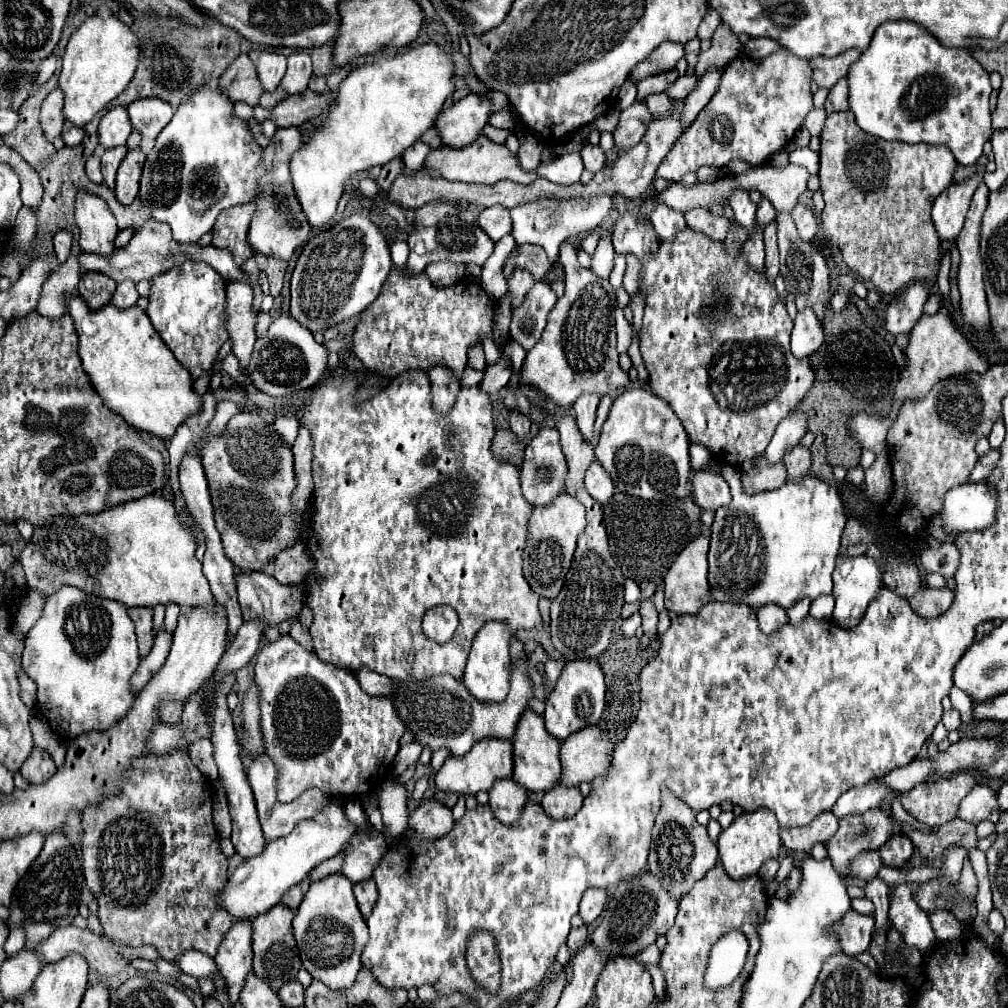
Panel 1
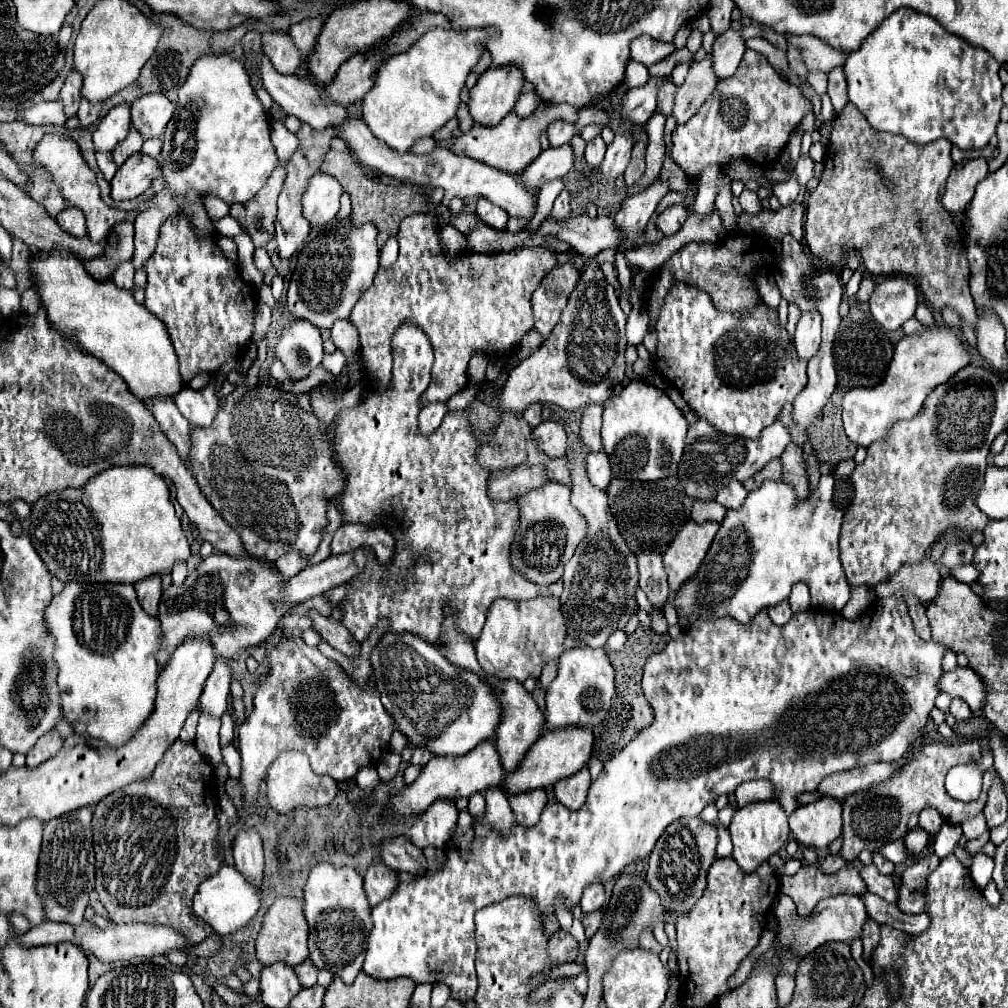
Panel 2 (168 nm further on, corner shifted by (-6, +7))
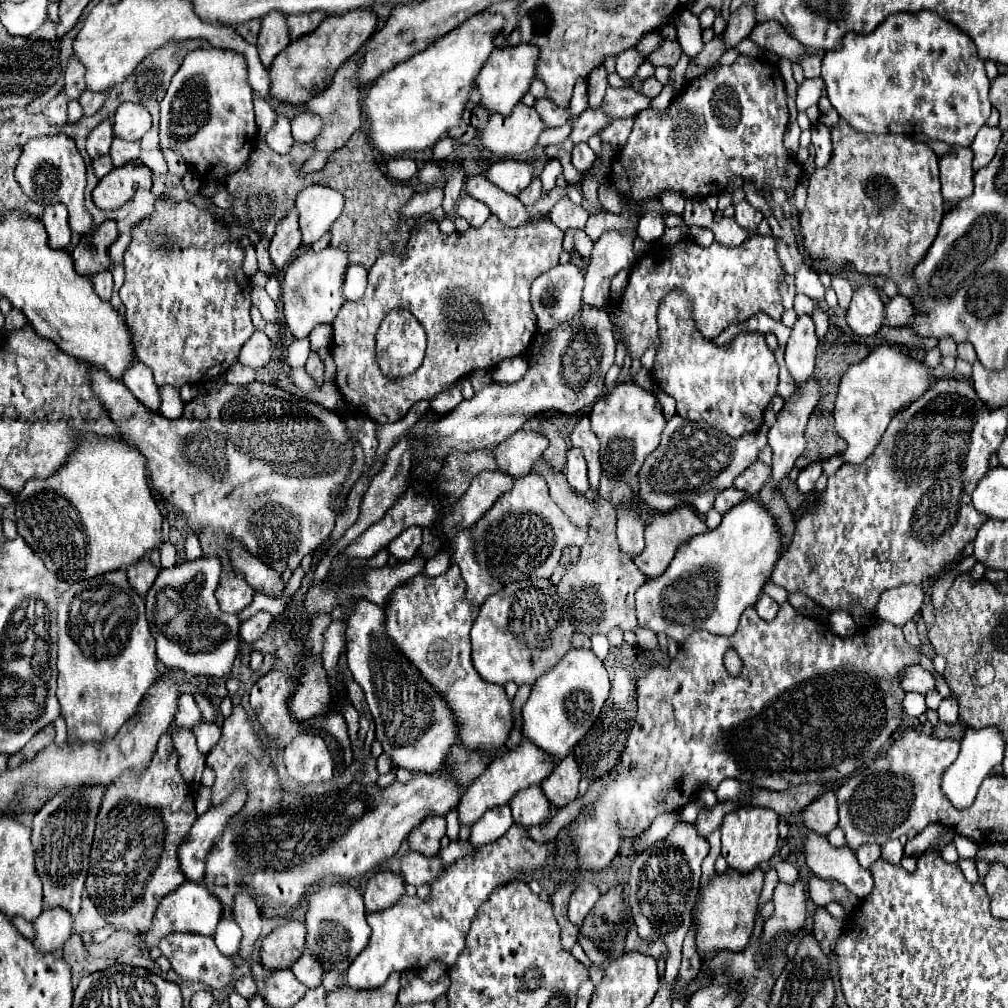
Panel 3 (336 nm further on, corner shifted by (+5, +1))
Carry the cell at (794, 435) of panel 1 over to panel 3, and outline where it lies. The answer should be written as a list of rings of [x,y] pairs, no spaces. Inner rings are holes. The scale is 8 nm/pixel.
[[[674,414],[662,432],[660,446],[646,458],[644,466],[640,468],[638,494],[648,506],[660,512],[674,510],[680,504],[690,504],[696,512],[706,514],[712,508],[716,494],[730,488],[734,478],[758,460],[760,448],[768,444],[766,434],[768,428],[762,426],[758,432],[730,438],[708,424],[686,422]]]

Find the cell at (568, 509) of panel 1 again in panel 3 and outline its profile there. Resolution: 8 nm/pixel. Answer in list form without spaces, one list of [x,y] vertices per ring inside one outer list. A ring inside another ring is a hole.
[[[532,470],[528,476],[514,480],[512,490],[504,492],[494,502],[492,510],[488,510],[488,514],[484,514],[484,518],[480,518],[480,522],[474,524],[472,536],[474,536],[476,562],[486,566],[490,574],[500,578],[500,582],[508,584],[508,582],[526,580],[526,578],[534,578],[534,580],[536,578],[550,578],[558,560],[560,560],[560,550],[564,546],[562,542],[586,542],[588,534],[586,534],[586,530],[582,530],[570,522],[570,518],[550,498],[546,480],[536,470]]]

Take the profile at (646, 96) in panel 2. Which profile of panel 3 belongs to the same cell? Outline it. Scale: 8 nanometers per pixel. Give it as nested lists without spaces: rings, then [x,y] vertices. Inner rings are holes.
[[[586,108],[578,118],[572,120],[572,132],[570,132],[570,140],[574,144],[578,142],[586,142],[594,132],[602,132],[602,128],[606,124],[610,124],[612,120],[602,112],[602,110],[590,110]]]

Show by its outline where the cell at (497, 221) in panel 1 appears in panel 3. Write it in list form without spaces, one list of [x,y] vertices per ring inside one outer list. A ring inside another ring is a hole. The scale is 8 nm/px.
[[[466,194],[464,198],[458,200],[456,214],[460,218],[464,218],[470,226],[482,226],[488,220],[490,210],[488,210],[488,206],[484,206],[484,202],[480,202],[480,200]]]

